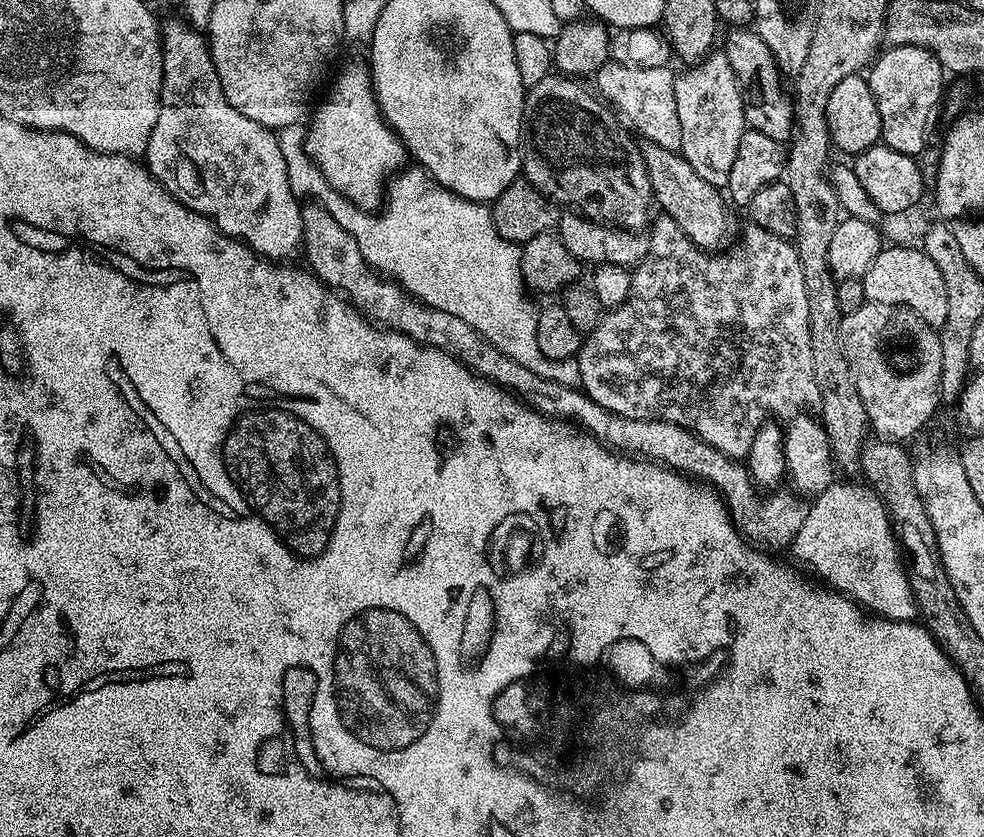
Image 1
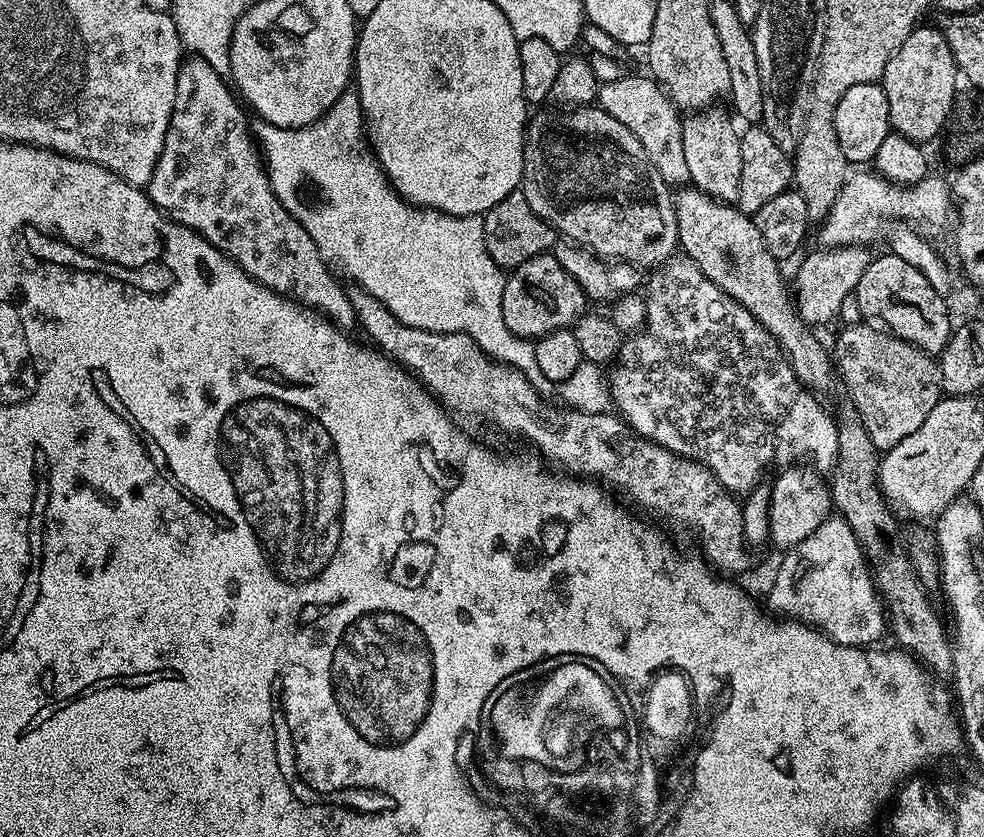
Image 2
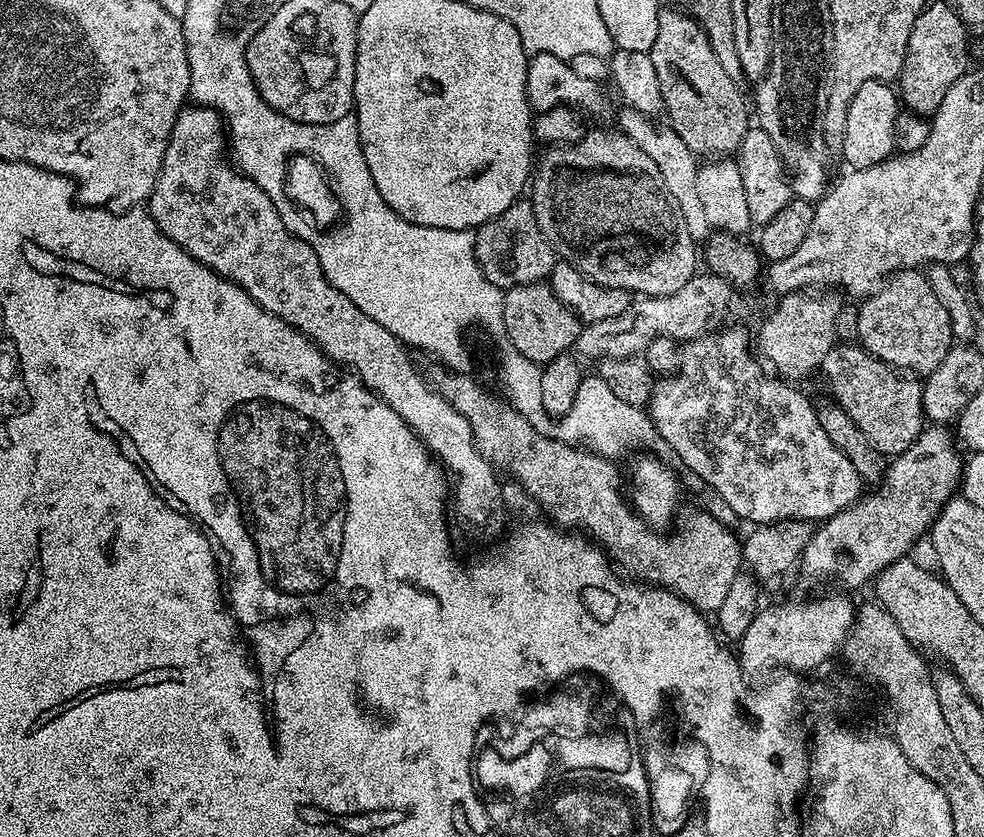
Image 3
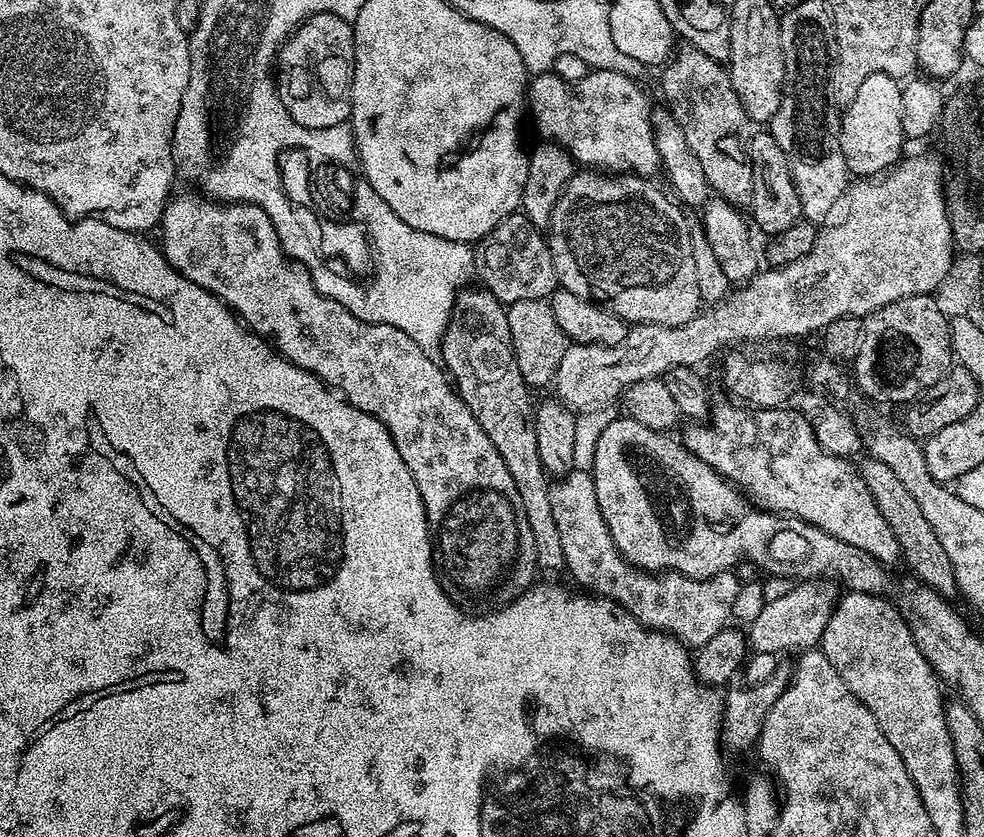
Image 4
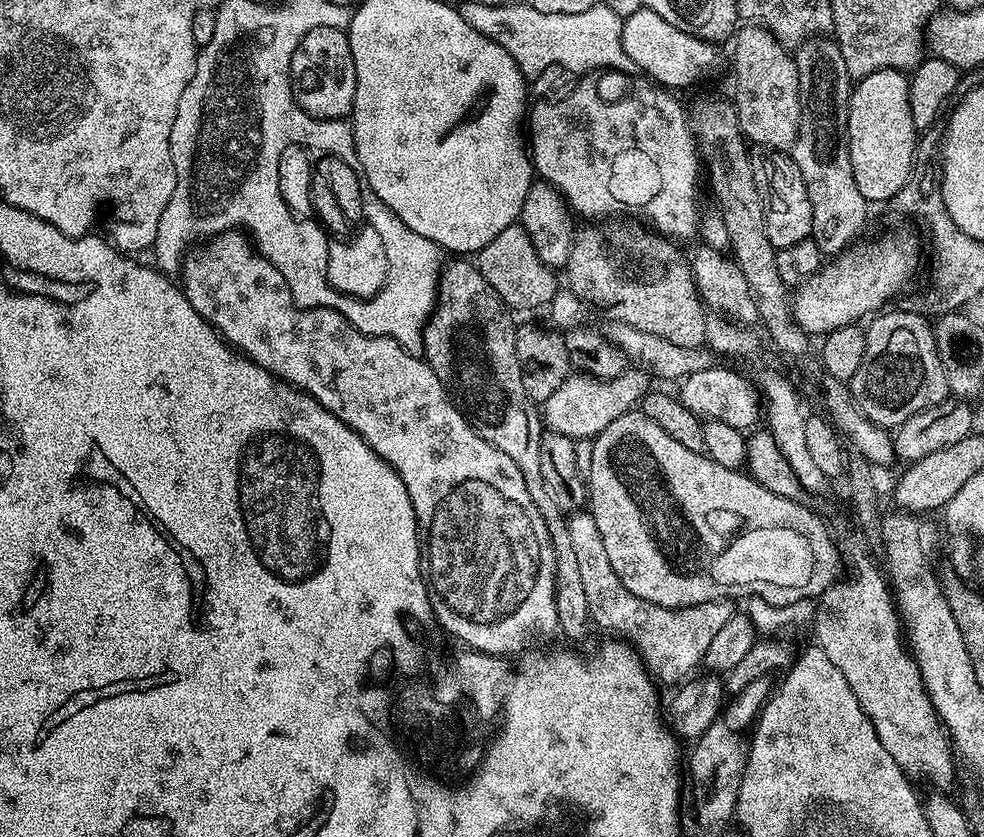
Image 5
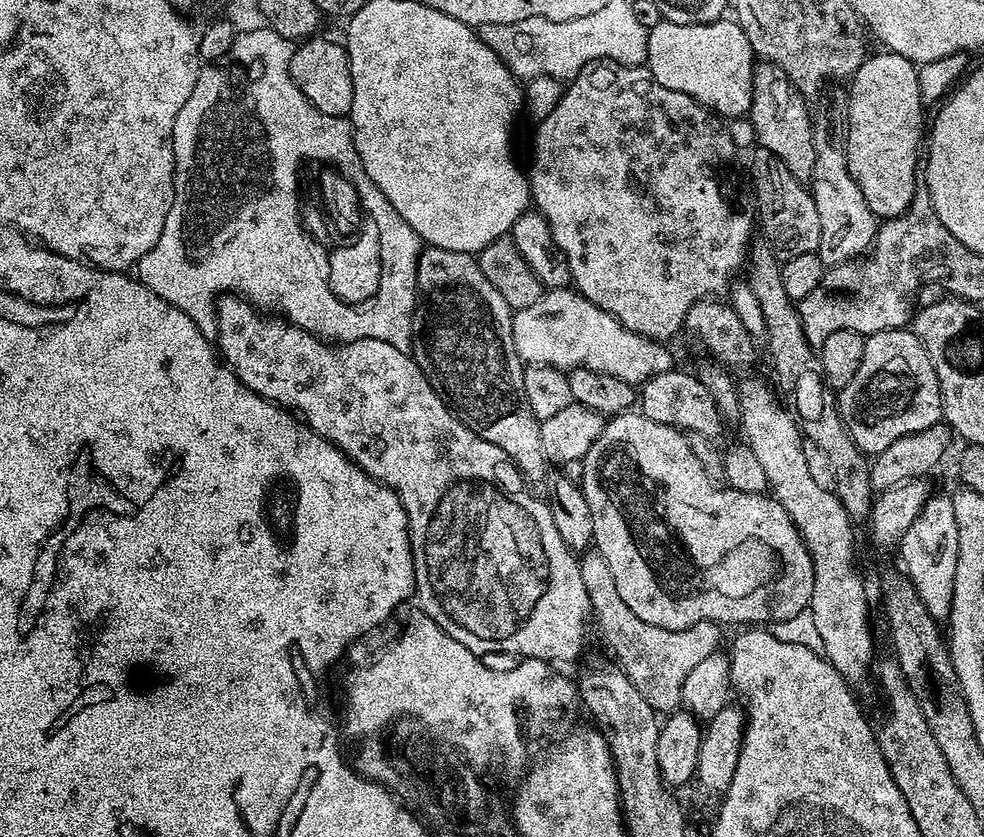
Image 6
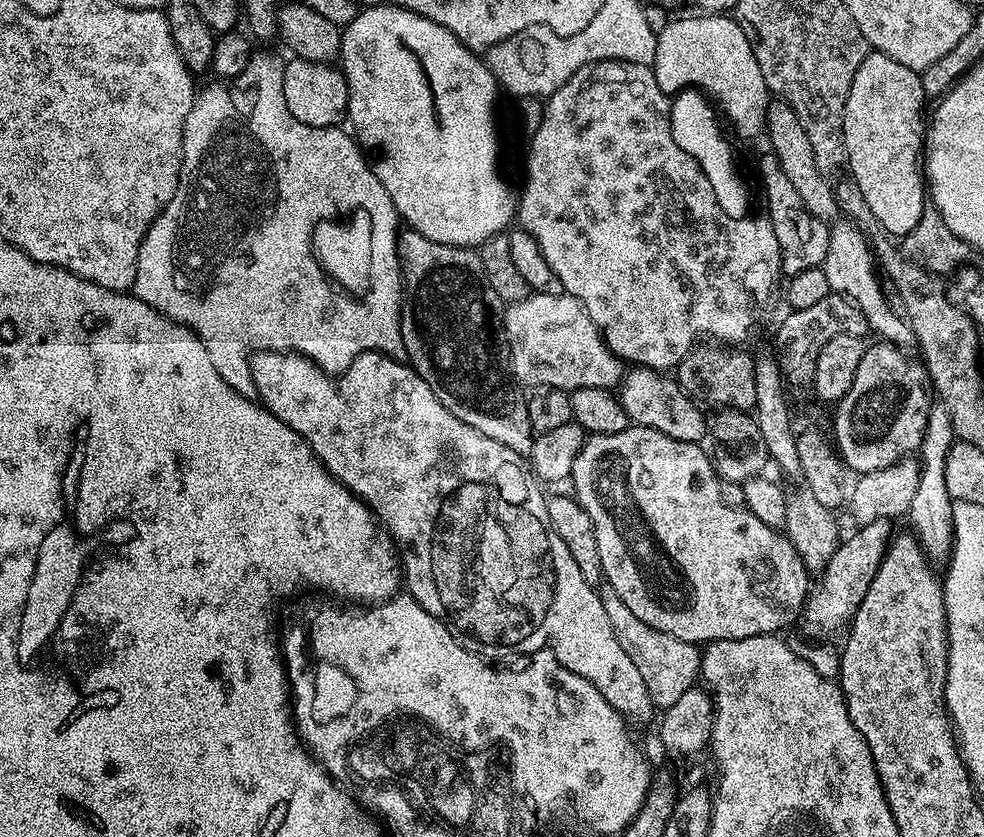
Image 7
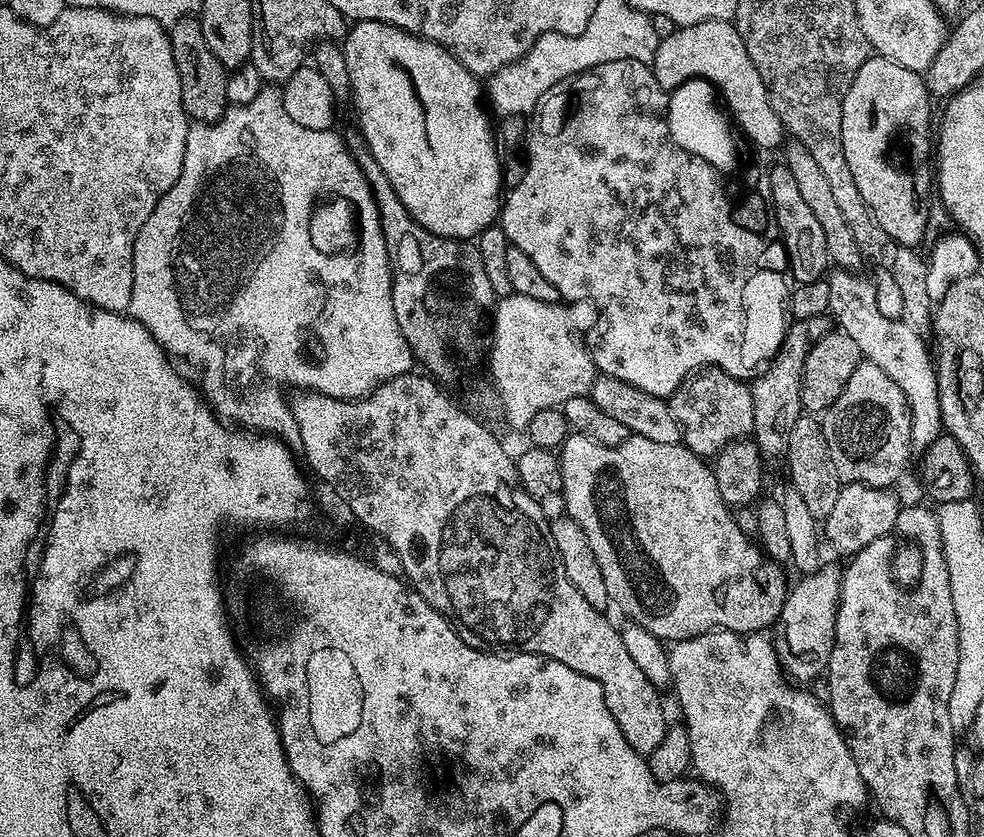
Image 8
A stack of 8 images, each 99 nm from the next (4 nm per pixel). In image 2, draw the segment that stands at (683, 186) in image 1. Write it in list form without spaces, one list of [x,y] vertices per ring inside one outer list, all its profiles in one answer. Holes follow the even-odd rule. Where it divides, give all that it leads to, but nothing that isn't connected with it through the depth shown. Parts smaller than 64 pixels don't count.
[[[694,186],[679,189],[673,201],[681,251],[699,266],[704,277],[730,294],[740,305],[746,306],[754,318],[762,322],[809,392],[820,398],[830,395],[832,387],[838,384],[833,357],[790,303],[789,287],[787,290],[780,277],[780,262],[767,249],[755,219],[742,214],[735,205],[716,201]]]

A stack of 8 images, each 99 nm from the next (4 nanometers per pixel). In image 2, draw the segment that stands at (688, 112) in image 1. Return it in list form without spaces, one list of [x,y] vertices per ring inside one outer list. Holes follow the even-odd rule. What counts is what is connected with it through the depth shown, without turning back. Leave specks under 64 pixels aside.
[[[716,106],[689,115],[683,121],[682,151],[686,154],[689,181],[698,191],[716,201],[734,202],[738,198],[738,185],[742,183],[742,150],[740,132],[732,125],[733,117],[725,112]]]

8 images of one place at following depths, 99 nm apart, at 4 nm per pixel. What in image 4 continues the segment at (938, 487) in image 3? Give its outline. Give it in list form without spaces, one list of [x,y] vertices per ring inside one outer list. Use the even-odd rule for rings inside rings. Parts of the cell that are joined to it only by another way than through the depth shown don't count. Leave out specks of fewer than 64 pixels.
[[[808,578],[805,584],[796,584],[789,592],[784,592],[781,596],[776,596],[769,599],[762,606],[762,614],[758,614],[758,618],[754,618],[754,622],[747,629],[746,639],[750,645],[751,651],[756,652],[772,652],[775,648],[786,648],[792,652],[795,648],[799,650],[812,650],[820,643],[820,639],[824,637],[826,630],[826,622],[830,618],[830,614],[836,608],[838,599],[837,585],[828,578]]]

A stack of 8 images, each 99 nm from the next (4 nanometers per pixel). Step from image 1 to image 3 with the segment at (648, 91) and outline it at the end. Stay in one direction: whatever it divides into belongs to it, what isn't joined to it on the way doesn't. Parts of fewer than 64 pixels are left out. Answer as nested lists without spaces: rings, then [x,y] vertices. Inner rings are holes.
[[[624,106],[621,109],[620,124],[618,124],[619,131],[623,132],[625,136],[629,136],[642,151],[653,159],[658,172],[662,175],[663,182],[666,183],[666,188],[670,194],[674,195],[674,200],[678,202],[683,221],[686,222],[686,228],[692,240],[697,244],[707,241],[712,227],[708,217],[706,217],[703,203],[699,200],[697,186],[699,165],[696,154],[688,149],[686,142],[682,142],[682,138],[678,138],[678,134],[670,126],[659,128],[652,121],[655,119],[649,118],[637,108]]]

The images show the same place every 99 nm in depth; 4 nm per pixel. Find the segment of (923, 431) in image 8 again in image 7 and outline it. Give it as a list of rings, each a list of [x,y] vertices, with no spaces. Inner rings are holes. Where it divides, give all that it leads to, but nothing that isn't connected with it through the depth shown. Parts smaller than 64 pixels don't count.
[[[836,222],[831,225],[828,233],[828,249],[823,262],[826,282],[829,289],[837,297],[849,302],[854,302],[859,308],[864,320],[868,323],[869,329],[877,332],[879,339],[884,342],[891,342],[897,346],[904,346],[913,339],[912,329],[899,315],[892,313],[884,292],[880,289],[881,277],[874,267],[874,253],[870,247],[870,240],[861,229],[851,222]],[[873,268],[873,269],[872,269]],[[876,272],[877,276],[876,277]],[[880,279],[880,280],[879,280]],[[943,406],[933,407],[928,413],[922,445],[922,463],[918,490],[914,493],[914,502],[908,508],[907,519],[912,519],[911,531],[920,543],[920,549],[930,562],[947,561],[952,555],[952,506],[954,501],[946,490],[946,454],[952,449],[957,439],[952,419]]]

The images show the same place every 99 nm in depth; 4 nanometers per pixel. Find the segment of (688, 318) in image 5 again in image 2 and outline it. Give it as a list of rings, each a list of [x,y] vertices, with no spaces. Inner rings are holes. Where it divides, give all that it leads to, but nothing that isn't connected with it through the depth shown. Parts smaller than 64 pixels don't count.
[[[599,106],[556,111],[560,112],[540,112],[537,116],[535,113],[526,125],[522,190],[530,210],[565,241],[587,248],[609,262],[634,264],[641,270],[667,264],[677,255],[679,245],[674,192],[655,169],[646,150],[642,150],[642,142]]]

